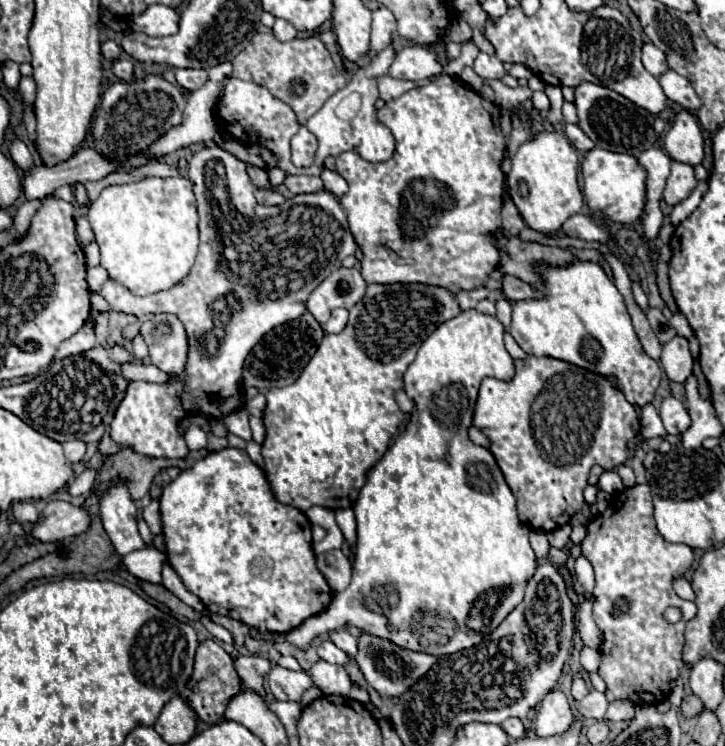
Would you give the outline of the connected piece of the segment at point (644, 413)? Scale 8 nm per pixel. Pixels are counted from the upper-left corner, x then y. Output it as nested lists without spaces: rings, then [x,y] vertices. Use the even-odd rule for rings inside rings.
[[[648,404],[641,409],[641,434],[646,439],[665,437],[672,446],[678,444],[675,435],[668,434],[663,426],[662,420],[653,404]]]

